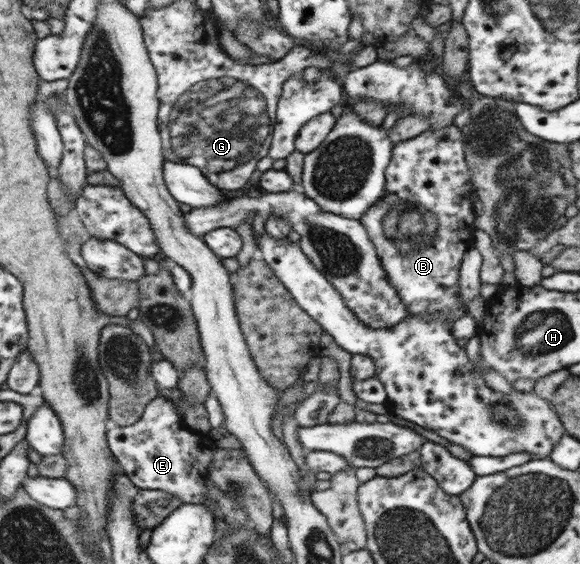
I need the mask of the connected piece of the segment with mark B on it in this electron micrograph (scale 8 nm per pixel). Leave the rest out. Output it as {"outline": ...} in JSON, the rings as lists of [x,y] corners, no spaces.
{"outline":[[[455,125],[435,131],[427,129],[415,138],[396,144],[386,169],[383,198],[360,220],[377,250],[377,257],[385,269],[389,284],[397,290],[406,307],[407,316],[444,313],[446,319],[457,322],[468,313],[467,309],[462,308],[464,303],[457,284],[464,255],[474,245],[474,233],[477,229],[473,203],[478,197],[477,190],[471,183],[463,145],[461,130]]]}

